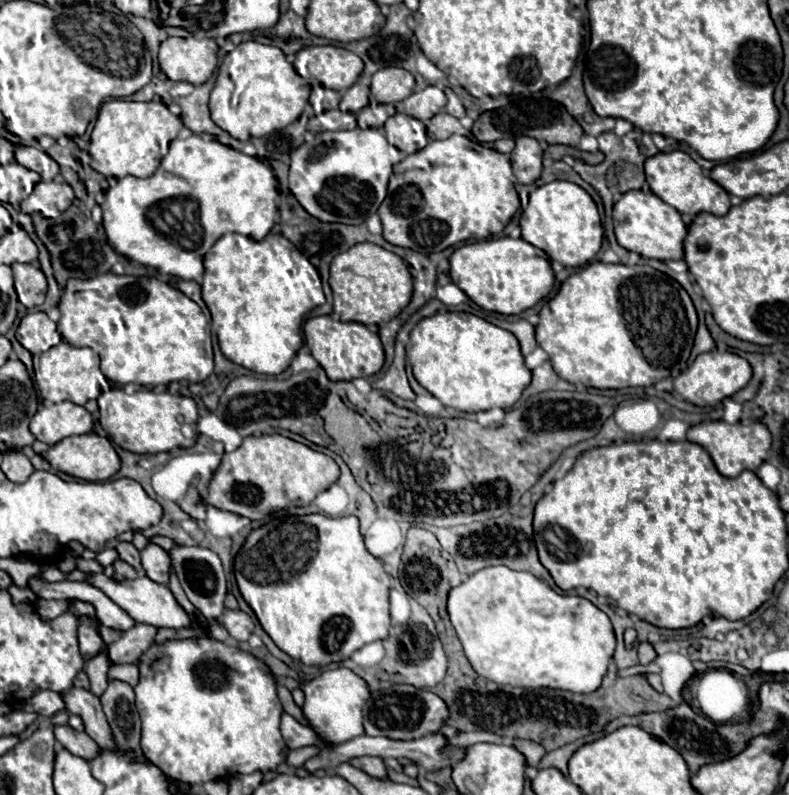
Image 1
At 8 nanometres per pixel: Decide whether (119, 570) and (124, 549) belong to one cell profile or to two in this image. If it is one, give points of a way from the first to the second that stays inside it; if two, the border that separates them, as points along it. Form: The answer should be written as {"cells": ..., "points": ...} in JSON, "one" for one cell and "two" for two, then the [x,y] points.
{"cells":"two","points":[[119,558],[122,559],[122,561],[128,563],[128,565],[134,567],[134,569],[136,569],[136,571],[139,574]]}

